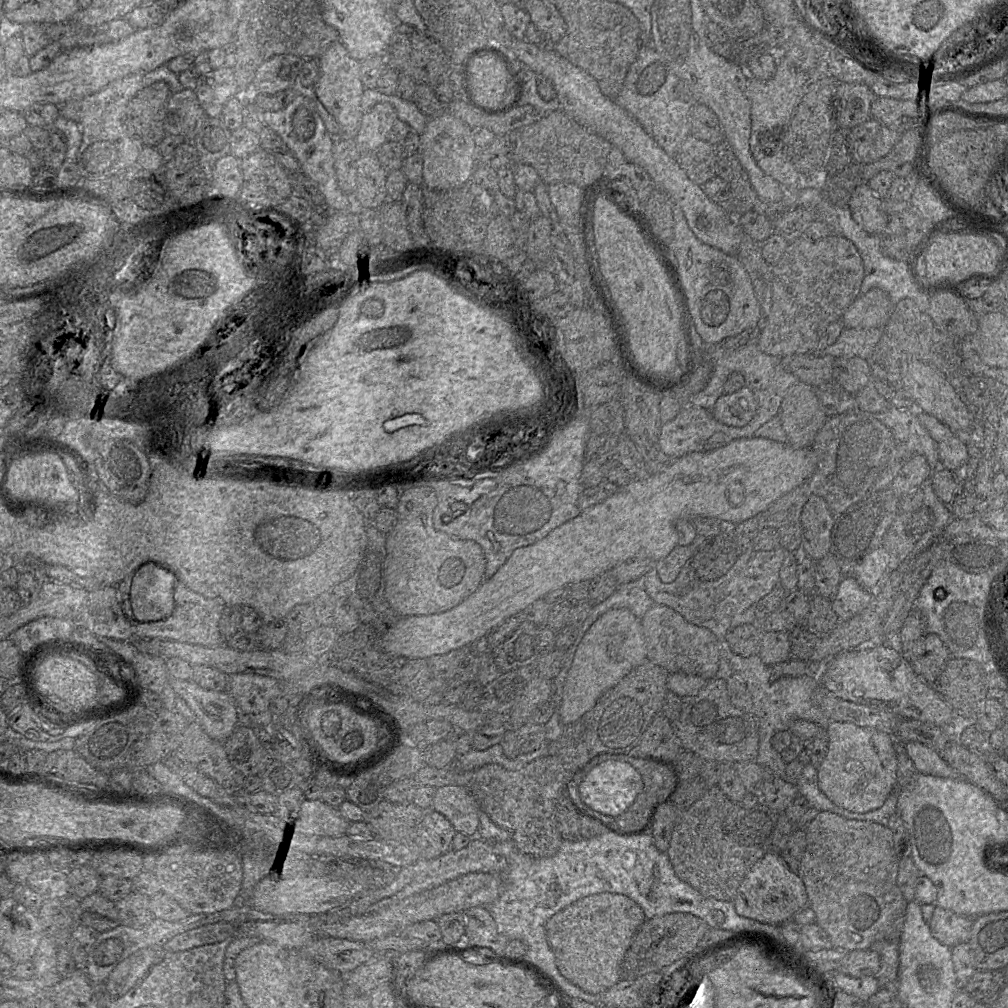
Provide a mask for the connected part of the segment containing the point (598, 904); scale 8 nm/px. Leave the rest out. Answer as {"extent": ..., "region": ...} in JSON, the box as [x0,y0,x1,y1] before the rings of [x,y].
{"extent":[545,893,646,994],"region":[[[600,893],[584,897],[549,917],[545,922],[548,943],[560,973],[590,994],[602,994],[621,980],[621,965],[632,939],[646,921],[642,908],[627,896]]]}

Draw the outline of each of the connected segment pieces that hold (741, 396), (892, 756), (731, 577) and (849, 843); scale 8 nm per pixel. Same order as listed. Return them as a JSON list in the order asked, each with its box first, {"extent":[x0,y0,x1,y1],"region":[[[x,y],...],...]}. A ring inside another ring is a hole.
[{"extent":[711,386,756,427],"region":[[[746,386],[732,394],[721,395],[711,410],[713,417],[718,422],[733,427],[747,425],[756,411],[756,397]]]},{"extent":[818,722,897,813],"region":[[[832,722],[825,726],[829,746],[818,768],[821,791],[837,806],[856,813],[867,813],[883,806],[890,793],[897,788],[897,741],[891,734],[850,722]]]},{"extent":[642,547,786,643],"region":[[[751,547],[740,554],[725,575],[714,581],[700,580],[691,560],[685,563],[677,578],[671,583],[663,583],[659,579],[654,564],[642,578],[645,591],[654,604],[673,609],[688,623],[707,628],[724,643],[731,629],[755,623],[756,605],[779,583],[779,572],[786,552],[783,547],[769,551],[755,550]]]},{"extent":[797,811,908,952],"region":[[[820,811],[805,830],[806,848],[797,874],[802,879],[809,900],[809,907],[815,912],[816,923],[828,934],[833,948],[846,952],[869,949],[875,942],[883,940],[900,940],[904,916],[908,901],[897,886],[899,858],[893,847],[890,830],[887,826],[876,822],[846,819],[837,813]]]}]

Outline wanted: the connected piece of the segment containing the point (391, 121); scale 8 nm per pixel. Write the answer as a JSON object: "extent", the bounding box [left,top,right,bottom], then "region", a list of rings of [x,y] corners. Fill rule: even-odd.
{"extent":[355,103,397,152],"region":[[[389,103],[376,104],[369,112],[365,112],[355,137],[360,151],[375,152],[379,149],[388,140],[397,120],[397,112]]]}

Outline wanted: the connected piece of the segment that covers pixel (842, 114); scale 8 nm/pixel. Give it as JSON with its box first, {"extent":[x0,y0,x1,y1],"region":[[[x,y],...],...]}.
{"extent":[833,83,876,129],"region":[[[837,83],[833,98],[833,116],[837,128],[852,129],[871,119],[871,106],[876,96],[864,83]]]}

